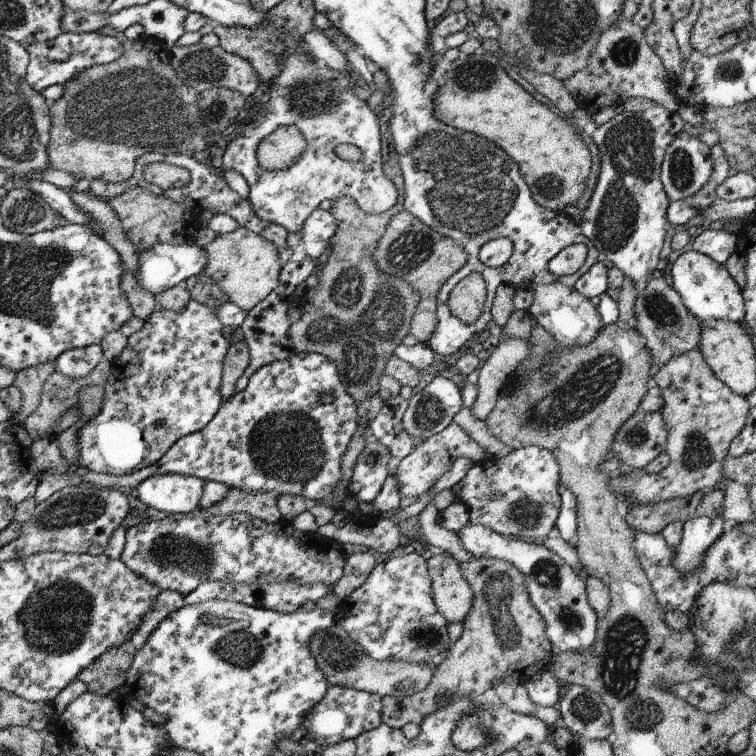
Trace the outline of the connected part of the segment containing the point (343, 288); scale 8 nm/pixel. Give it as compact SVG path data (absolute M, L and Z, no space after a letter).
M392 154L390 159L384 162L383 168L384 174L394 182L394 186L398 190L396 204L386 212L374 215L365 213L350 197L342 197L333 202L334 205L329 211L336 219L337 229L336 234L330 240L332 252L330 252L326 264L320 269L320 280L318 280L316 288L303 291L298 295L297 301L302 308L302 316L288 329L292 348L296 352L320 352L322 356L326 356L328 360L332 360L333 364L338 366L340 380L348 394L356 402L363 402L378 394L379 382L386 370L388 358L394 354L394 350L410 333L411 320L420 301L418 290L414 290L408 282L404 282L400 278L380 272L380 268L376 268L376 260L372 260L373 249L378 246L378 240L382 238L389 220L404 209L405 184L397 154Z

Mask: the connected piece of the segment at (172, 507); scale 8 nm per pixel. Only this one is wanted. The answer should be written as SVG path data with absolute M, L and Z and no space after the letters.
M155 474L143 480L133 491L145 504L163 515L192 512L203 499L204 481L181 474Z

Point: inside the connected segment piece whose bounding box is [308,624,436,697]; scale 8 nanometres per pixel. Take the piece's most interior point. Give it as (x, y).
(344, 662)

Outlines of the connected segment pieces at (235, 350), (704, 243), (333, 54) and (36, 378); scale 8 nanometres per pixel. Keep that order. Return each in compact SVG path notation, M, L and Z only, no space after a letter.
M245 340L230 345L230 350L223 360L223 402L228 402L237 392L236 382L246 370L249 360L250 354Z
M706 229L694 237L692 249L710 256L716 262L725 264L728 257L740 249L737 234L726 230Z
M320 30L314 33L308 33L304 36L305 44L310 48L311 56L330 68L330 72L344 72L344 74L352 74L347 68L347 58L328 40Z
M46 362L46 364L24 368L16 374L16 380L13 384L20 389L22 404L20 410L13 413L12 417L15 420L24 425L26 418L38 408L40 398L42 398L42 388L55 370L55 362Z

